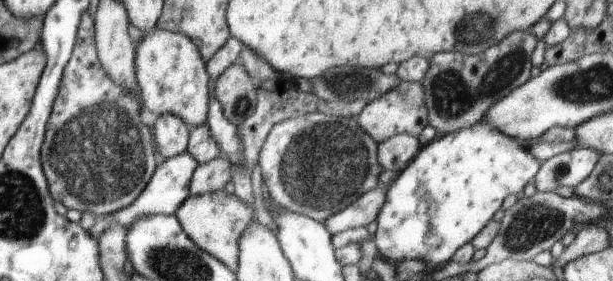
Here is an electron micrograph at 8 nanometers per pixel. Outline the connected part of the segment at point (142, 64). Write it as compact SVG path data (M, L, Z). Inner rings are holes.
M153 28L135 47L136 78L145 109L158 117L163 114L176 115L191 129L205 124L210 106L210 75L191 38L179 32Z

